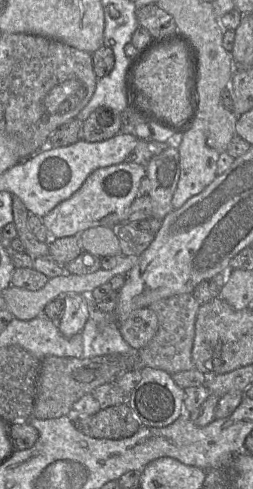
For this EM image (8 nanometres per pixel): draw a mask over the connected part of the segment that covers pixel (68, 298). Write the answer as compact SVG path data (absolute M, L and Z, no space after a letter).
M70 293L63 296L65 310L58 327L64 336L74 336L84 329L90 315L87 295Z

